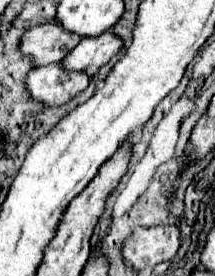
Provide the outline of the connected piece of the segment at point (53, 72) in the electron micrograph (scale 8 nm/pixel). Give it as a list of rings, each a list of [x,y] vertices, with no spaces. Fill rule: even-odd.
[[[58,62],[34,68],[26,80],[32,98],[40,100],[46,106],[60,106],[68,102],[88,84],[90,84],[90,76],[86,72],[66,70]]]

